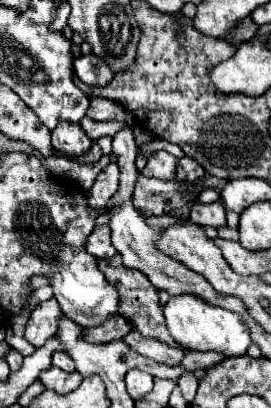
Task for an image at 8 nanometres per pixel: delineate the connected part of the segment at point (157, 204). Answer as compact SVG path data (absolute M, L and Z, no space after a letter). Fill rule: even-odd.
M138 173L132 203L150 217L170 213L172 209L180 209L184 203L190 203L196 197L198 193L194 191L180 191L178 181L160 181Z

